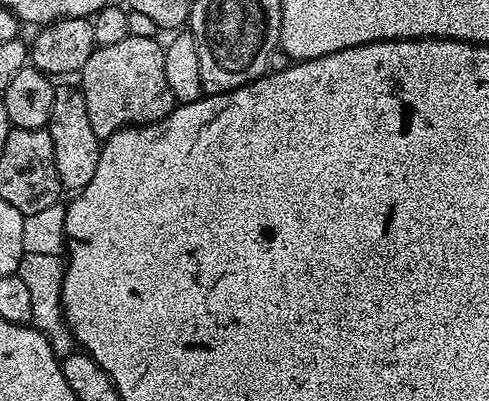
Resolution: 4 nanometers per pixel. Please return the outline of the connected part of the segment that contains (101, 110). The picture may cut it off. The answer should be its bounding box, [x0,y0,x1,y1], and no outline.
[78,36,177,138]

